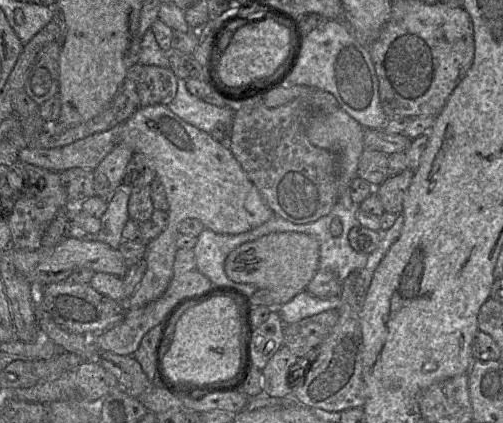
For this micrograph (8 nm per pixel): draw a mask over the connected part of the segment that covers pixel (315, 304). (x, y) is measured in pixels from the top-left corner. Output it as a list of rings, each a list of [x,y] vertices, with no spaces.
[[[304,290],[289,302],[277,306],[276,310],[285,324],[293,324],[321,312],[338,309],[340,306],[341,295],[321,299]]]

